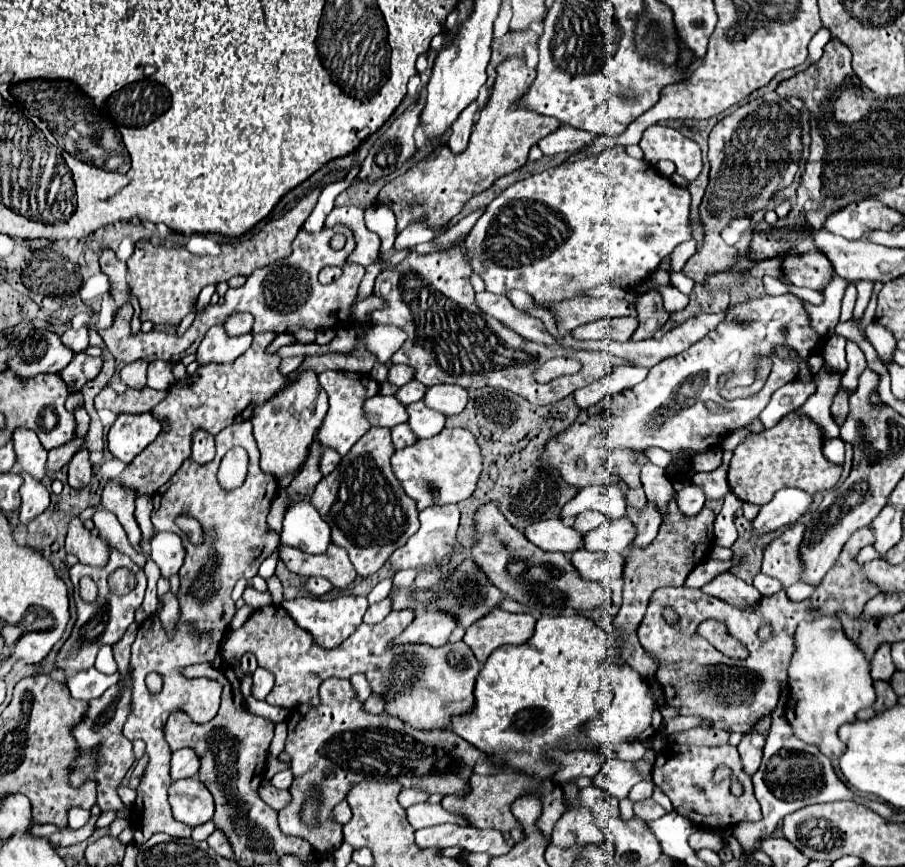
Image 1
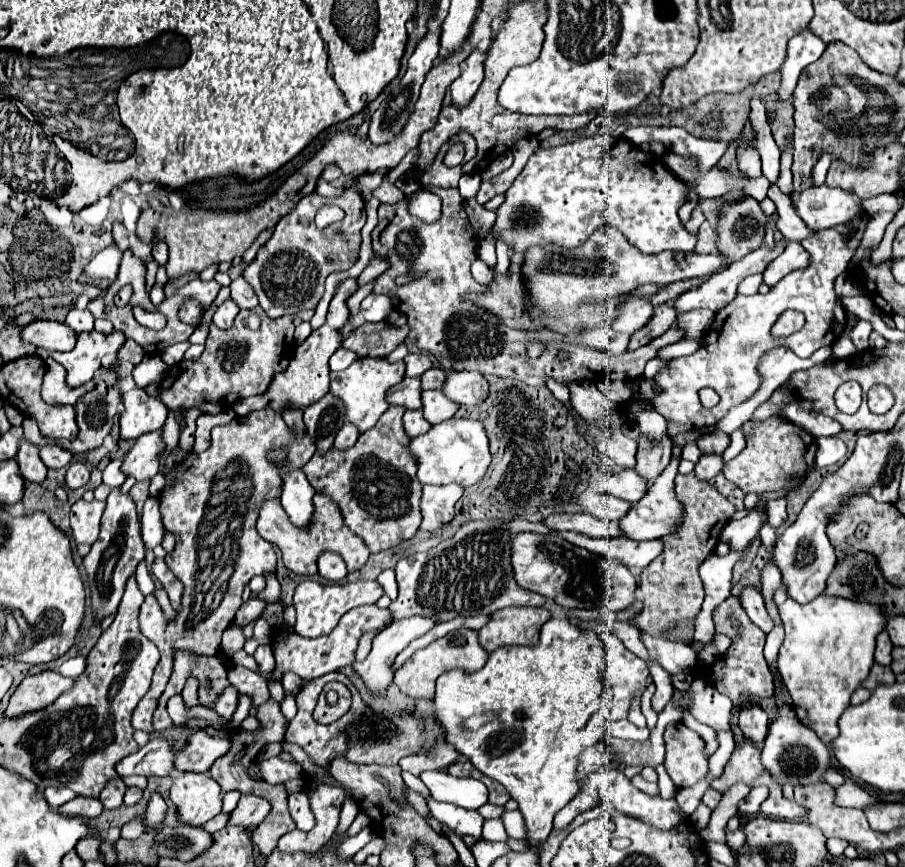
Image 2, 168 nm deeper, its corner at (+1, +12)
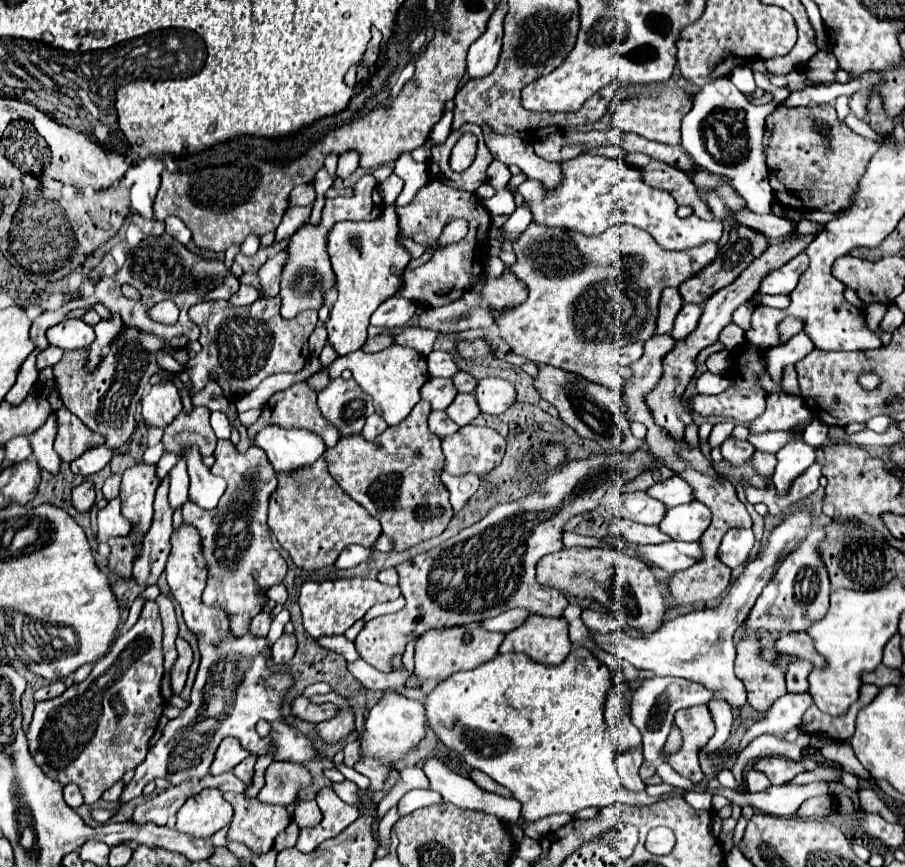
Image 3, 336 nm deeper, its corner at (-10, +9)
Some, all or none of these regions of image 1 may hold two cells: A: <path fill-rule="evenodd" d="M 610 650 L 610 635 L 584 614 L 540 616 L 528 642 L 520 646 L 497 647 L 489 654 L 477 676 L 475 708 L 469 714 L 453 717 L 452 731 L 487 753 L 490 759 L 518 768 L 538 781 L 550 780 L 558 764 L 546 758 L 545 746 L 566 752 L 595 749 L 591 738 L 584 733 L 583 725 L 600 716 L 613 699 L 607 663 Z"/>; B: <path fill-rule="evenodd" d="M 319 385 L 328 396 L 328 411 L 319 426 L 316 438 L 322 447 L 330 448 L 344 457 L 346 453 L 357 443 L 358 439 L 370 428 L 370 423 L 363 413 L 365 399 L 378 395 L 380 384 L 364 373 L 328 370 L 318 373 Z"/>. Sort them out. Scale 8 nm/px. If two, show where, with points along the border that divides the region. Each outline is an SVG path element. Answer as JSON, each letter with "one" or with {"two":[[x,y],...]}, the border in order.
{"A":"one","B":"one"}

